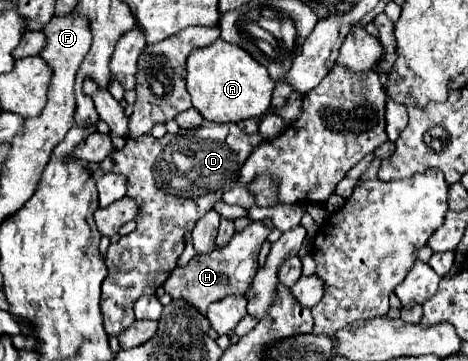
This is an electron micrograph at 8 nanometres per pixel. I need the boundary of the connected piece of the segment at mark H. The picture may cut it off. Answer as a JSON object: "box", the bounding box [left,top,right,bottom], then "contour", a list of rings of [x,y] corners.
{"box":[164,222,272,314],"contour":[[[250,222],[242,232],[232,236],[232,242],[224,246],[224,250],[214,250],[212,254],[206,254],[206,256],[194,256],[186,266],[182,268],[176,266],[172,274],[168,276],[164,290],[174,300],[180,298],[180,300],[192,302],[192,306],[196,306],[202,314],[206,314],[212,302],[224,296],[244,294],[254,280],[254,274],[258,270],[258,252],[270,232],[272,228],[266,226],[264,222]]]}

